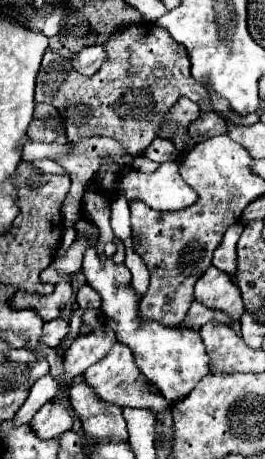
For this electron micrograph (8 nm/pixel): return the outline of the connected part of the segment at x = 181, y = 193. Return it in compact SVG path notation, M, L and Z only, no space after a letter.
M164 162L154 174L124 168L116 180L116 188L118 192L124 192L128 200L140 198L154 210L182 210L192 206L198 196L184 184L178 168L178 162Z

